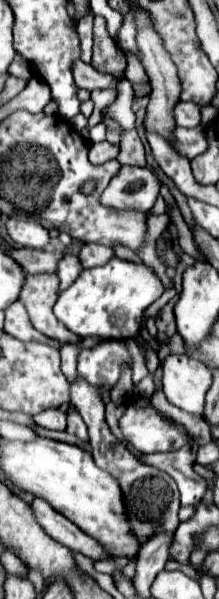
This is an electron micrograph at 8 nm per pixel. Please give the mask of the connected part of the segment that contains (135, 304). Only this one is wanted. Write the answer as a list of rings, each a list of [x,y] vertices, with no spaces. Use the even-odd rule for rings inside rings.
[[[113,256],[105,266],[83,270],[79,278],[59,296],[53,306],[53,314],[77,336],[99,336],[111,340],[135,338],[143,310],[147,310],[161,294],[161,282],[145,264],[123,262]]]

